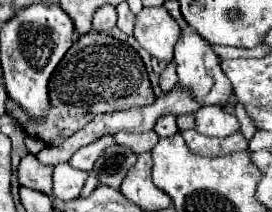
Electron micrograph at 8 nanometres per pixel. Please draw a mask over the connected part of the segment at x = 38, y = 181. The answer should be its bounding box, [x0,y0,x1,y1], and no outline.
[18,154,52,196]

